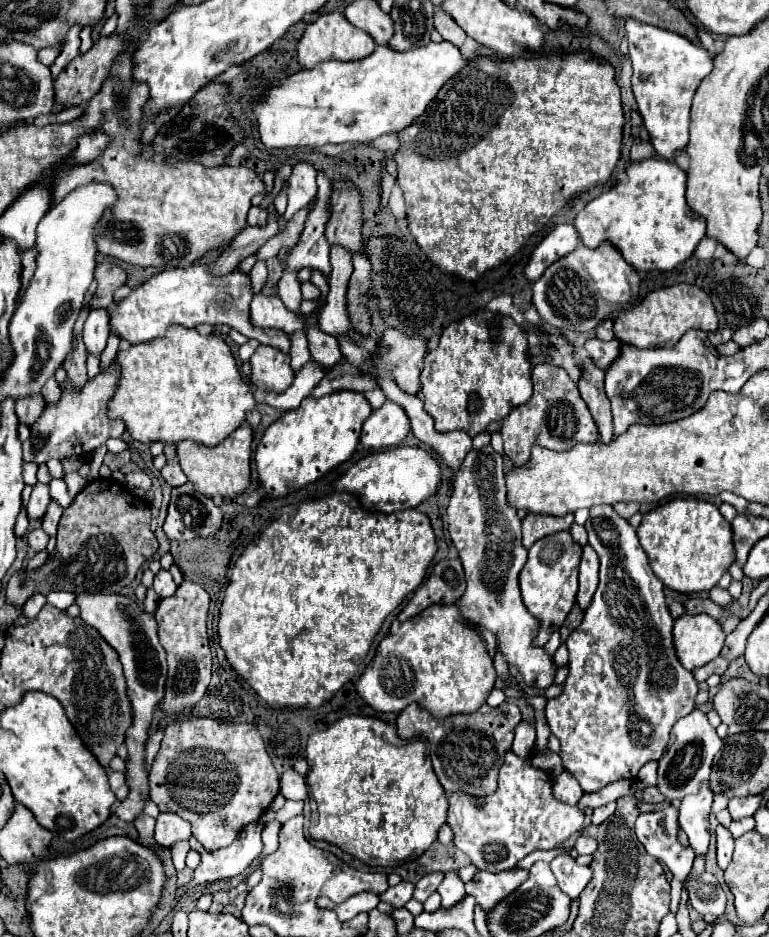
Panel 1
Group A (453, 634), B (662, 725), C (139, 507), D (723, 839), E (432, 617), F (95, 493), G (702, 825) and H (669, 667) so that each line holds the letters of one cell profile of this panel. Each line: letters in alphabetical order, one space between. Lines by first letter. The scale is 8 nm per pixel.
A E
B H
C F
D
G

